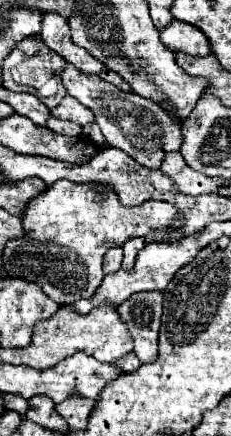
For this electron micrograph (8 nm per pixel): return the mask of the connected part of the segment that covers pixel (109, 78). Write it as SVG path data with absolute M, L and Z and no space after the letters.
M105 68L101 74L99 74L105 82L111 82L113 86L117 86L119 90L123 90L123 92L131 92L131 86L123 80L123 78L119 78L117 76L117 72L113 72L113 70L109 70L109 68Z

